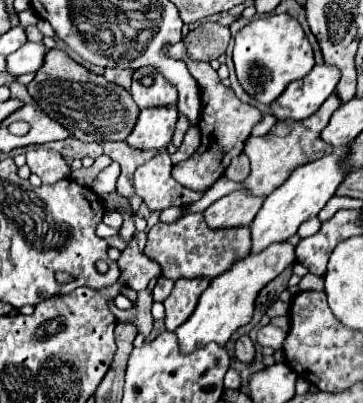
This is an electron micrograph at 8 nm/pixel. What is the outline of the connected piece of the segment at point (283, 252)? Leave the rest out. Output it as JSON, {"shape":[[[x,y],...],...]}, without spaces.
{"shape":[[[283,241],[283,243],[269,245],[265,251],[249,253],[241,261],[235,261],[229,271],[211,279],[211,285],[199,297],[199,303],[197,303],[197,309],[193,311],[193,315],[181,327],[175,329],[181,351],[191,353],[193,349],[199,349],[211,341],[225,345],[239,327],[243,327],[251,321],[253,311],[255,311],[255,299],[257,299],[259,291],[269,281],[273,281],[285,267],[289,267],[293,263],[295,263],[295,249],[289,241]]]}

